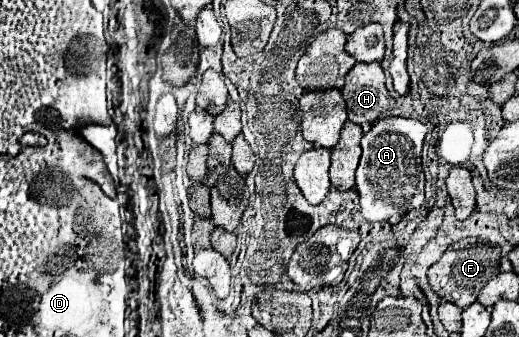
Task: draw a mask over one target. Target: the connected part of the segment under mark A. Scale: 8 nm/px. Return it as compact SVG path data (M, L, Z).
M384 117L362 137L362 157L356 169L360 211L366 221L390 221L396 225L410 209L424 205L424 171L420 151L426 125L406 117Z

